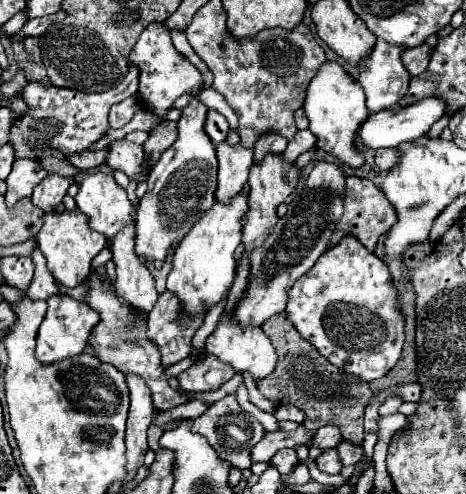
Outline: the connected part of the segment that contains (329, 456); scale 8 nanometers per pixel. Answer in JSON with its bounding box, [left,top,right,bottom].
[314,448,342,474]

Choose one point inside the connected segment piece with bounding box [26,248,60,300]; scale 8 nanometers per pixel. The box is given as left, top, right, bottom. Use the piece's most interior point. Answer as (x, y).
(42, 286)

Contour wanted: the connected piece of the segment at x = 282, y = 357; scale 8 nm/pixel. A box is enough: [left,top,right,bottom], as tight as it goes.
[258,314,372,446]

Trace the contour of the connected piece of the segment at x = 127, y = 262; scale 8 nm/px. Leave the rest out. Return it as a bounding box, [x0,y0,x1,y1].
[112,224,156,314]

